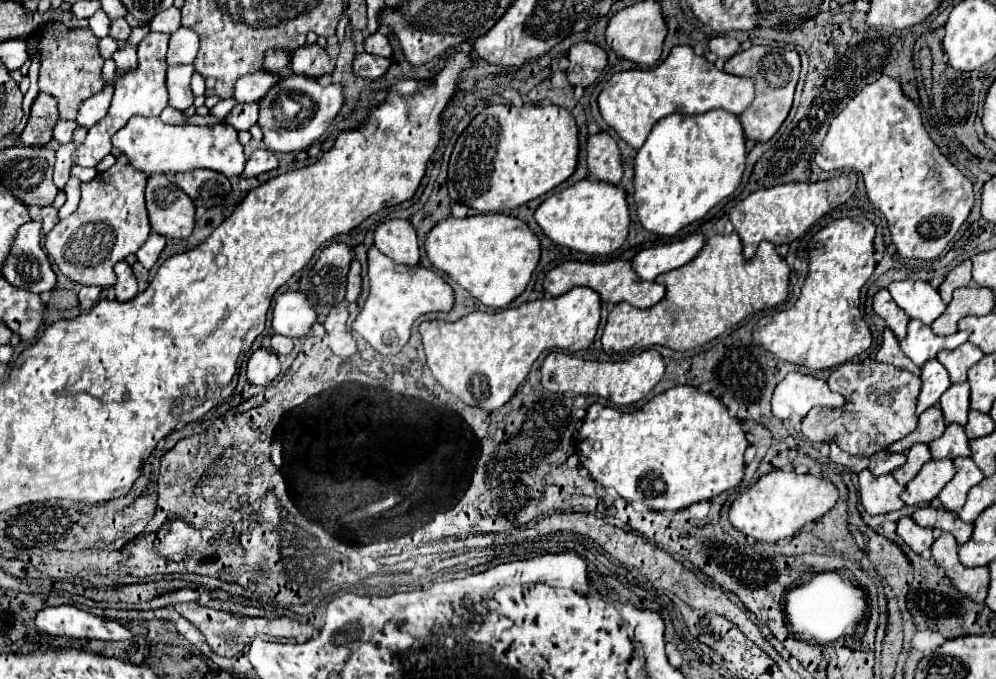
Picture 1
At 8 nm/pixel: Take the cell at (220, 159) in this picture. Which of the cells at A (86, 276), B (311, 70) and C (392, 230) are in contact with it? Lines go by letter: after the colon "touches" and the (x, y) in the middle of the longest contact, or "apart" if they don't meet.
A: touches (133, 165)
B: apart
C: apart

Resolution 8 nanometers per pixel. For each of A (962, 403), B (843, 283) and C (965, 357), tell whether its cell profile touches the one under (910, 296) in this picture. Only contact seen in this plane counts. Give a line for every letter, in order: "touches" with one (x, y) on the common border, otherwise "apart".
A: apart
B: apart
C: apart

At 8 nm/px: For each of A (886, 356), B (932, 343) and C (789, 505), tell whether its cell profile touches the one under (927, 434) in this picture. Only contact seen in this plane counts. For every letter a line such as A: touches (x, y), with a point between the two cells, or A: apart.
A: apart
B: apart
C: apart

